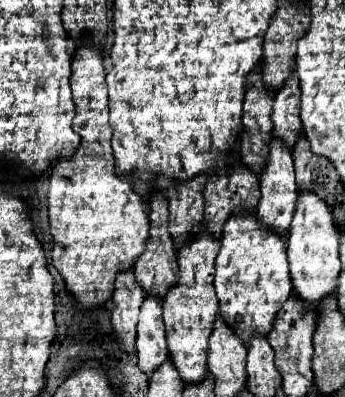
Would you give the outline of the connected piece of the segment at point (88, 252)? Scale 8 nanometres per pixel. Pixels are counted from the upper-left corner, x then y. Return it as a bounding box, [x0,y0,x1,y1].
[47,144,149,306]

